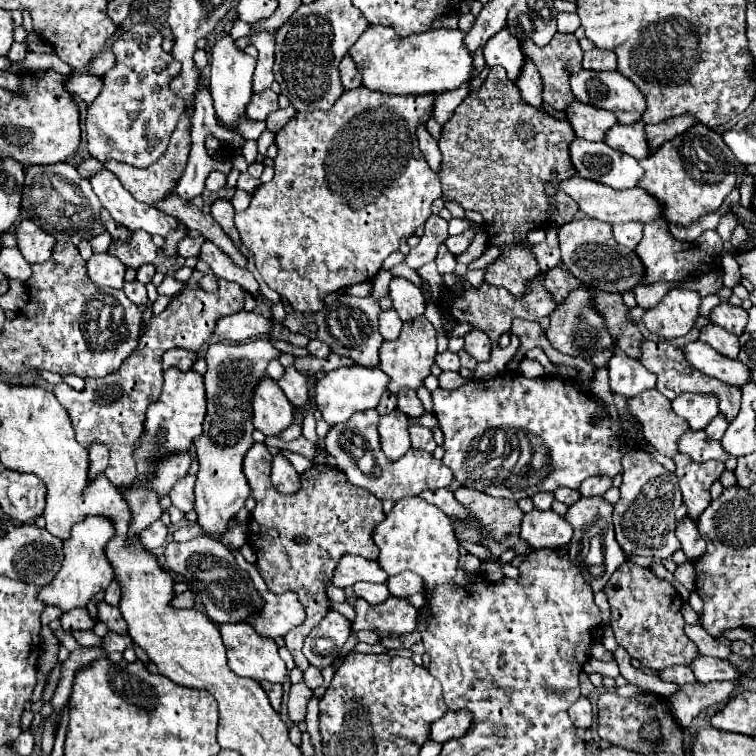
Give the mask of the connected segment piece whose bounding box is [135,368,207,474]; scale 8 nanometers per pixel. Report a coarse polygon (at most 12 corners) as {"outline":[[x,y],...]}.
{"outline":[[165,370],[159,400],[147,408],[145,458],[189,450],[203,432],[207,396],[195,370]]}

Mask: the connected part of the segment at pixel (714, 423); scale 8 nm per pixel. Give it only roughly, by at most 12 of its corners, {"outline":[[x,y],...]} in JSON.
{"outline":[[715,416],[705,432],[713,440],[721,440],[727,430],[727,418]]}

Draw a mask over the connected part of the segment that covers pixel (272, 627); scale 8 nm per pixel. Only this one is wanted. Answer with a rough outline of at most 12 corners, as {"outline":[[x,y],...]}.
{"outline":[[235,552],[265,604],[245,622],[279,638],[305,620],[297,594],[269,592],[259,568]]}

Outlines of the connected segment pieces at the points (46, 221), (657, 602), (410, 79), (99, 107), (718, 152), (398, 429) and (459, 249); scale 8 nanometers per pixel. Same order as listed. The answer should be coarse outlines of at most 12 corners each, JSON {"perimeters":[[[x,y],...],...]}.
{"perimeters":[[[67,162],[25,170],[21,208],[57,242],[105,232],[101,202]],[[625,562],[605,592],[615,638],[653,672],[699,656],[683,598]],[[461,30],[397,36],[351,46],[363,86],[443,94],[473,78]],[[147,22],[121,34],[87,108],[99,162],[147,168],[183,114],[181,64]],[[703,124],[639,164],[673,226],[715,212],[737,160]],[[401,410],[381,416],[381,450],[389,462],[409,448],[409,422]],[[469,228],[459,236],[445,240],[453,254],[469,248],[475,230]]]}

